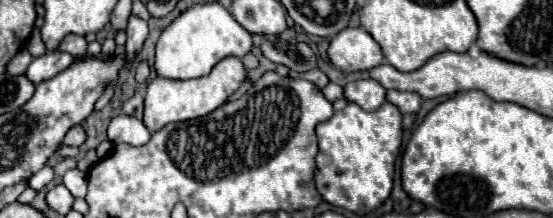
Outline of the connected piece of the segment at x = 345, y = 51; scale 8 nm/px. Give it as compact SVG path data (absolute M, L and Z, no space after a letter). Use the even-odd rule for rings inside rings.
M344 28L332 42L328 48L328 56L330 62L342 70L342 72L366 72L370 68L374 68L374 64L384 64L384 56L382 50L378 46L378 42L364 30L364 28Z

